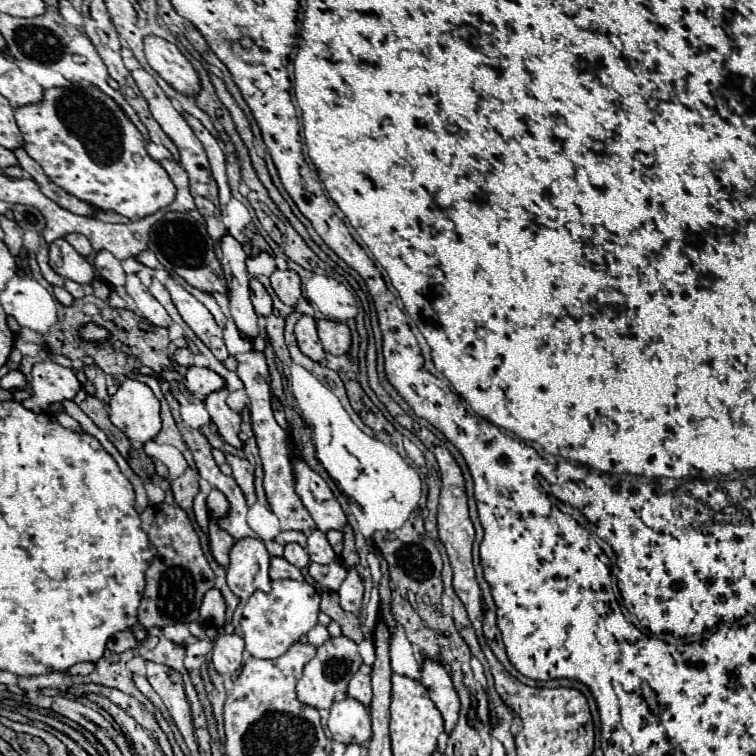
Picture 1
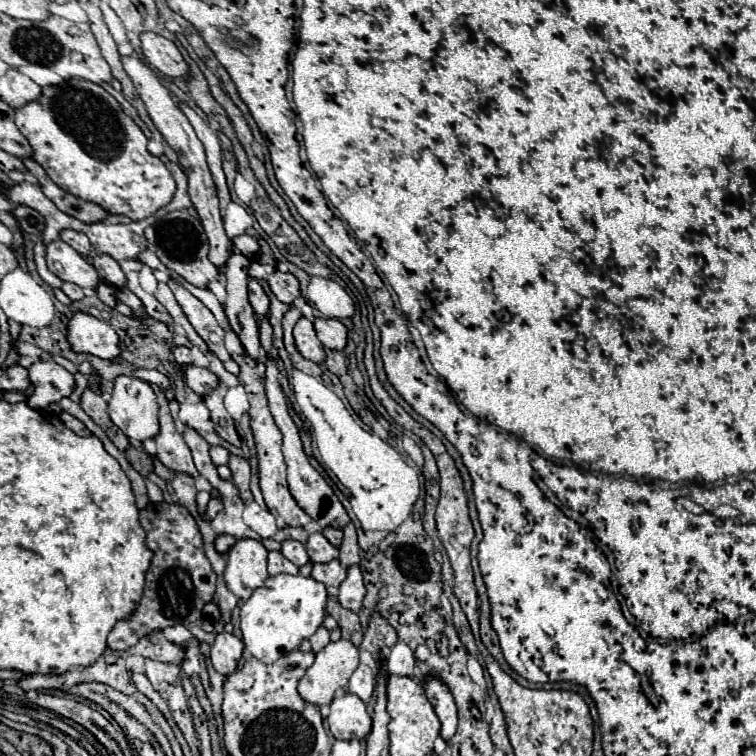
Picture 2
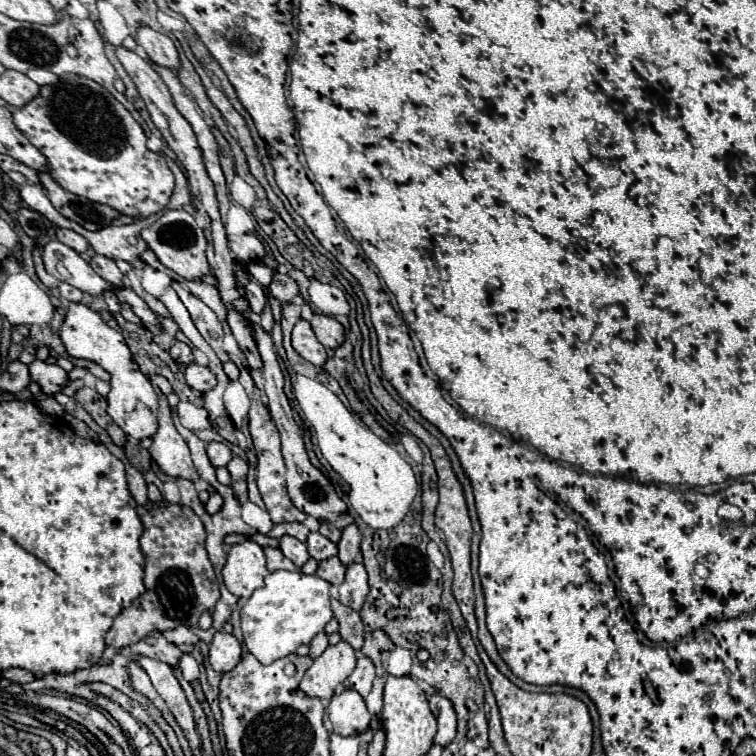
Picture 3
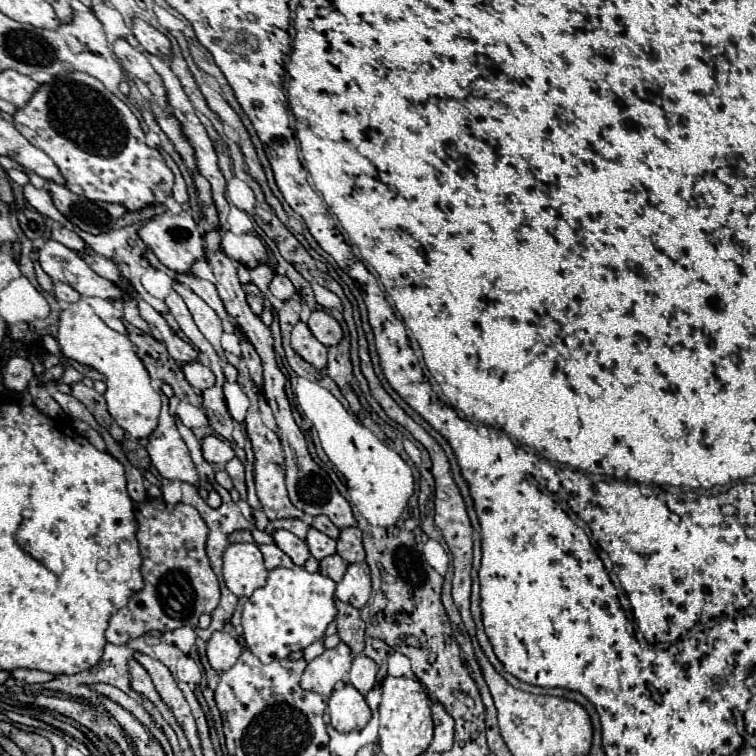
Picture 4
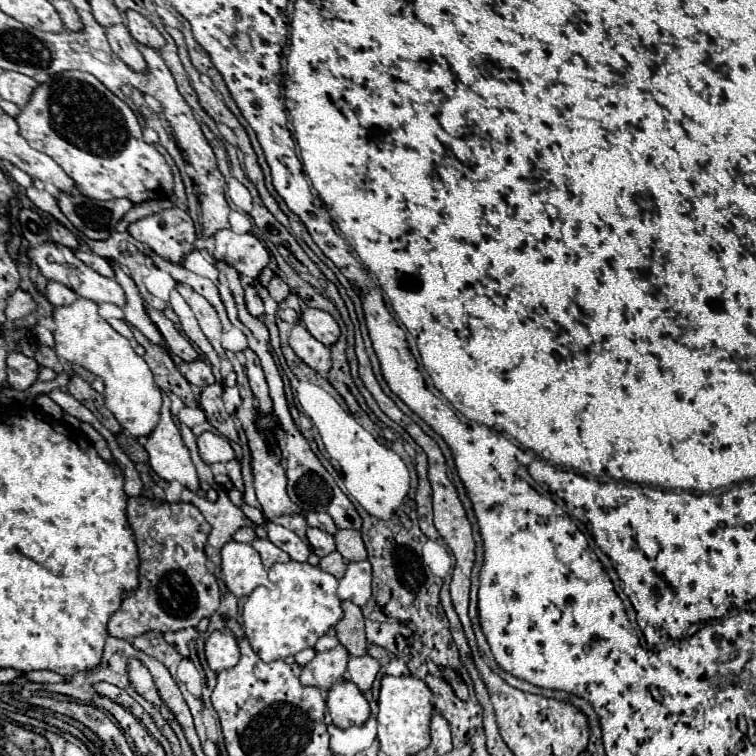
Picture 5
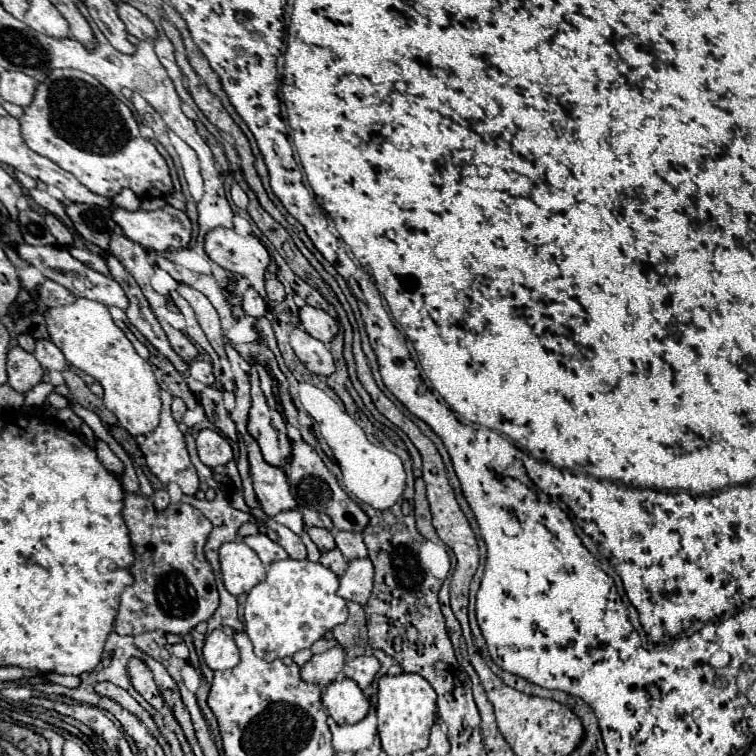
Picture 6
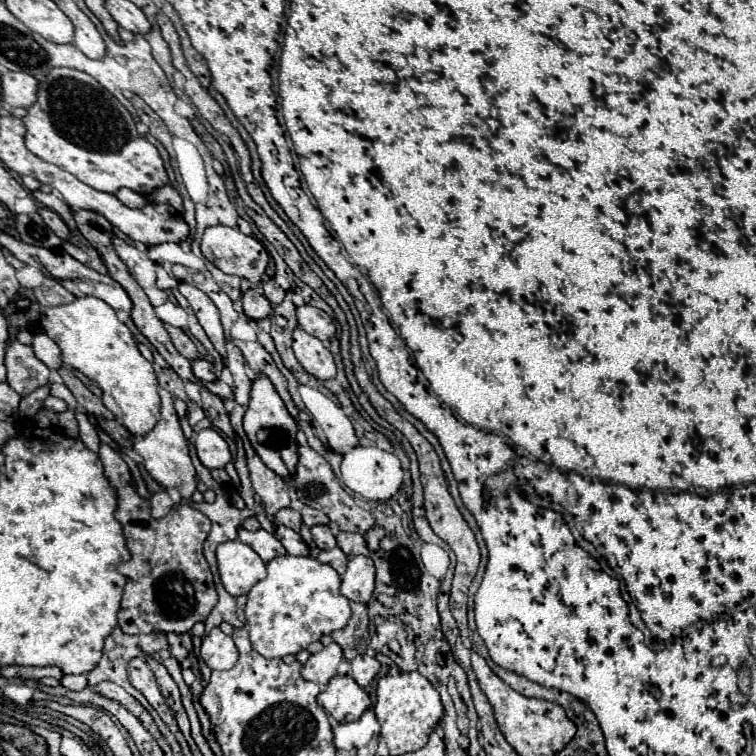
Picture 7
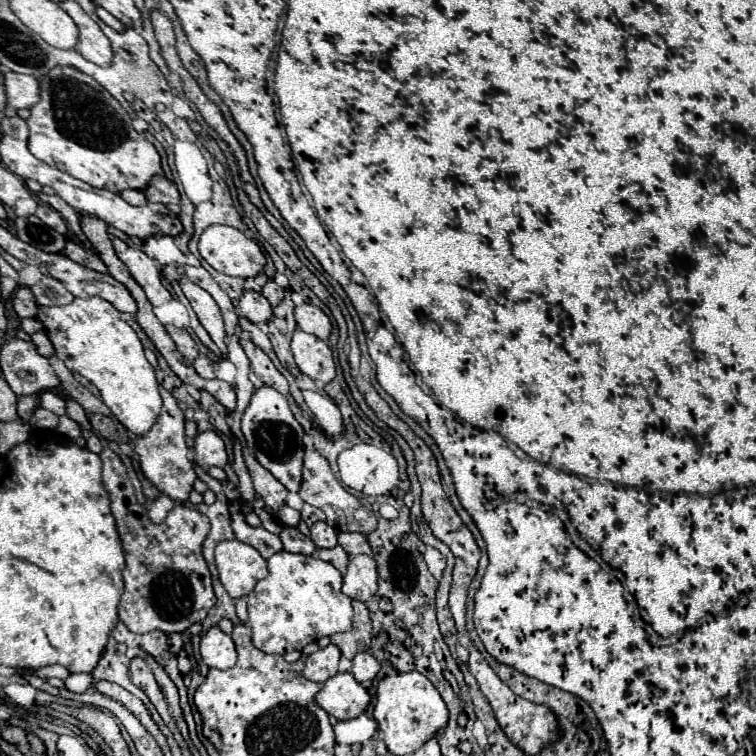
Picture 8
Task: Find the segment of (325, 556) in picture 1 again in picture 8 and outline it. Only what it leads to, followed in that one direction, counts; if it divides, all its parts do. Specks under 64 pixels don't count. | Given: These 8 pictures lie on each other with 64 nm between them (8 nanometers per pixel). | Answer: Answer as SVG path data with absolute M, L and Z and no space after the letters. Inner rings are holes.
M316 522L312 528L310 528L310 538L316 542L318 548L334 548L338 544L338 534L332 526L328 526L326 522Z

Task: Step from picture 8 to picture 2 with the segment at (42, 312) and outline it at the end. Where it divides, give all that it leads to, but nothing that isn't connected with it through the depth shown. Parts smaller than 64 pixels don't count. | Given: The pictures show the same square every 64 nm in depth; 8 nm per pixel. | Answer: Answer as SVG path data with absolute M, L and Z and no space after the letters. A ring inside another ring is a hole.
M86 312L72 314L66 338L72 352L76 354L92 354L110 362L116 362L122 356L120 338L116 330L104 320ZM122 374L114 380L112 398L108 402L108 414L110 414L110 420L132 440L142 442L146 438L156 436L156 430L158 430L158 400L156 400L152 386L148 382L144 382L142 378Z

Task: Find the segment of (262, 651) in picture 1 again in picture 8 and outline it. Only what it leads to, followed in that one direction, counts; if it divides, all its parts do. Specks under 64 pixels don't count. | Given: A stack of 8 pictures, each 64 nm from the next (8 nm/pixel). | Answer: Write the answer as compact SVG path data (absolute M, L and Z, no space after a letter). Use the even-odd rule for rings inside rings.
M276 552L268 558L268 576L248 594L252 642L266 654L302 650L306 644L352 628L352 598L342 594L342 574L316 556Z

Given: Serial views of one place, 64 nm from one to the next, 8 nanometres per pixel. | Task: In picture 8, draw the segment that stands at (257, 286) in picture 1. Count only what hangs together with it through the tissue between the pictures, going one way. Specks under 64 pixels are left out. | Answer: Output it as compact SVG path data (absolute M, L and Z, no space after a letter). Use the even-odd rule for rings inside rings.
M246 292L242 298L240 298L240 304L238 308L242 310L242 314L254 322L254 324L260 324L260 322L268 322L272 318L272 306L270 302L260 294L260 292Z

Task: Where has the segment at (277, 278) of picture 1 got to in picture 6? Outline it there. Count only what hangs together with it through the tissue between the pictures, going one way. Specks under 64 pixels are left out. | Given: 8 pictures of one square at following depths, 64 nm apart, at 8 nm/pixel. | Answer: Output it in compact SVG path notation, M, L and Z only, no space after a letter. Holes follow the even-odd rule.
M270 278L266 280L266 296L272 300L272 302L282 302L286 292L284 292L284 286L276 280L276 278Z

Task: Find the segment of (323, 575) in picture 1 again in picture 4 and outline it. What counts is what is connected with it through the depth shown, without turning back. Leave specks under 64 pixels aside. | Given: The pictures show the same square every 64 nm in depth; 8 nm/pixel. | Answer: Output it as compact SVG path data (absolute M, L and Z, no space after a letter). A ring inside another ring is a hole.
M332 554L332 556L326 556L320 560L320 574L328 574L328 578L332 578L334 582L342 580L346 568L348 568L348 564L338 554Z

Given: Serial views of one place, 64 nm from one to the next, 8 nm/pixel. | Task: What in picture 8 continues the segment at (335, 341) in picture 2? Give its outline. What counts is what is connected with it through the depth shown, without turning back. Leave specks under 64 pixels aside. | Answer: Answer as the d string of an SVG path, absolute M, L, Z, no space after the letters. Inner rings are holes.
M312 304L296 306L294 308L294 318L296 318L300 330L304 330L308 334L314 334L320 340L328 340L332 324L330 324L328 316L318 306L312 306Z

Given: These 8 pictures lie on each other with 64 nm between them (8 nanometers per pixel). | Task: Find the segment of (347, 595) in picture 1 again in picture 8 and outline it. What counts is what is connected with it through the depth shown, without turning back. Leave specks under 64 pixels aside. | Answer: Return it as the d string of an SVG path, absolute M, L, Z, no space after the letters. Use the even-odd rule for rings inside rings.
M352 556L344 574L344 594L352 600L368 602L378 590L378 572L372 556Z

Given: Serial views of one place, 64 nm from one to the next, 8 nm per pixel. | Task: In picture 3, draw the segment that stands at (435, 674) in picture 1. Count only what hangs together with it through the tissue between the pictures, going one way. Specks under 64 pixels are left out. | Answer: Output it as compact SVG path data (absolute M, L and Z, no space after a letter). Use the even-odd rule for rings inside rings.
M436 692L430 696L430 710L432 710L432 714L438 720L438 732L436 732L434 744L438 744L438 746L444 748L456 736L456 714L452 710L450 700L438 696Z

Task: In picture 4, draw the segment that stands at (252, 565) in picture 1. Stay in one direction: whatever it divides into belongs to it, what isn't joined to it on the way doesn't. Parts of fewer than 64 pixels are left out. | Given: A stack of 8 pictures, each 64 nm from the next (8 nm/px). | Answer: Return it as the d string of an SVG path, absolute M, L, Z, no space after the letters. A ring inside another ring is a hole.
M230 544L224 550L224 584L236 596L250 596L256 588L266 584L268 570L264 568L258 546L252 544Z

